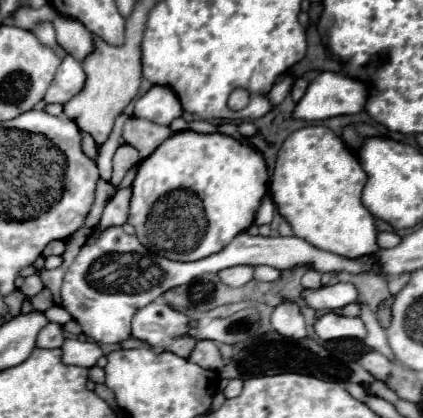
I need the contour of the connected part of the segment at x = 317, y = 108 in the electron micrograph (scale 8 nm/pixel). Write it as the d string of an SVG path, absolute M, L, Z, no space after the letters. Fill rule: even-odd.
M322 72L296 104L292 118L316 122L340 114L356 114L364 108L368 86L336 72Z

